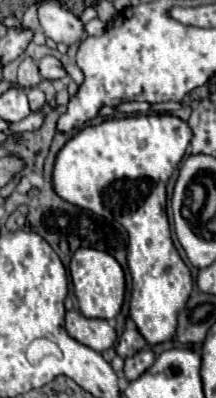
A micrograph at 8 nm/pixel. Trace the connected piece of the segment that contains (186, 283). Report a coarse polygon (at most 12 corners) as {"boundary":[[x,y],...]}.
{"boundary":[[169,113],[82,128],[54,190],[128,232],[130,318],[172,340],[192,274],[166,182],[192,132]]}

